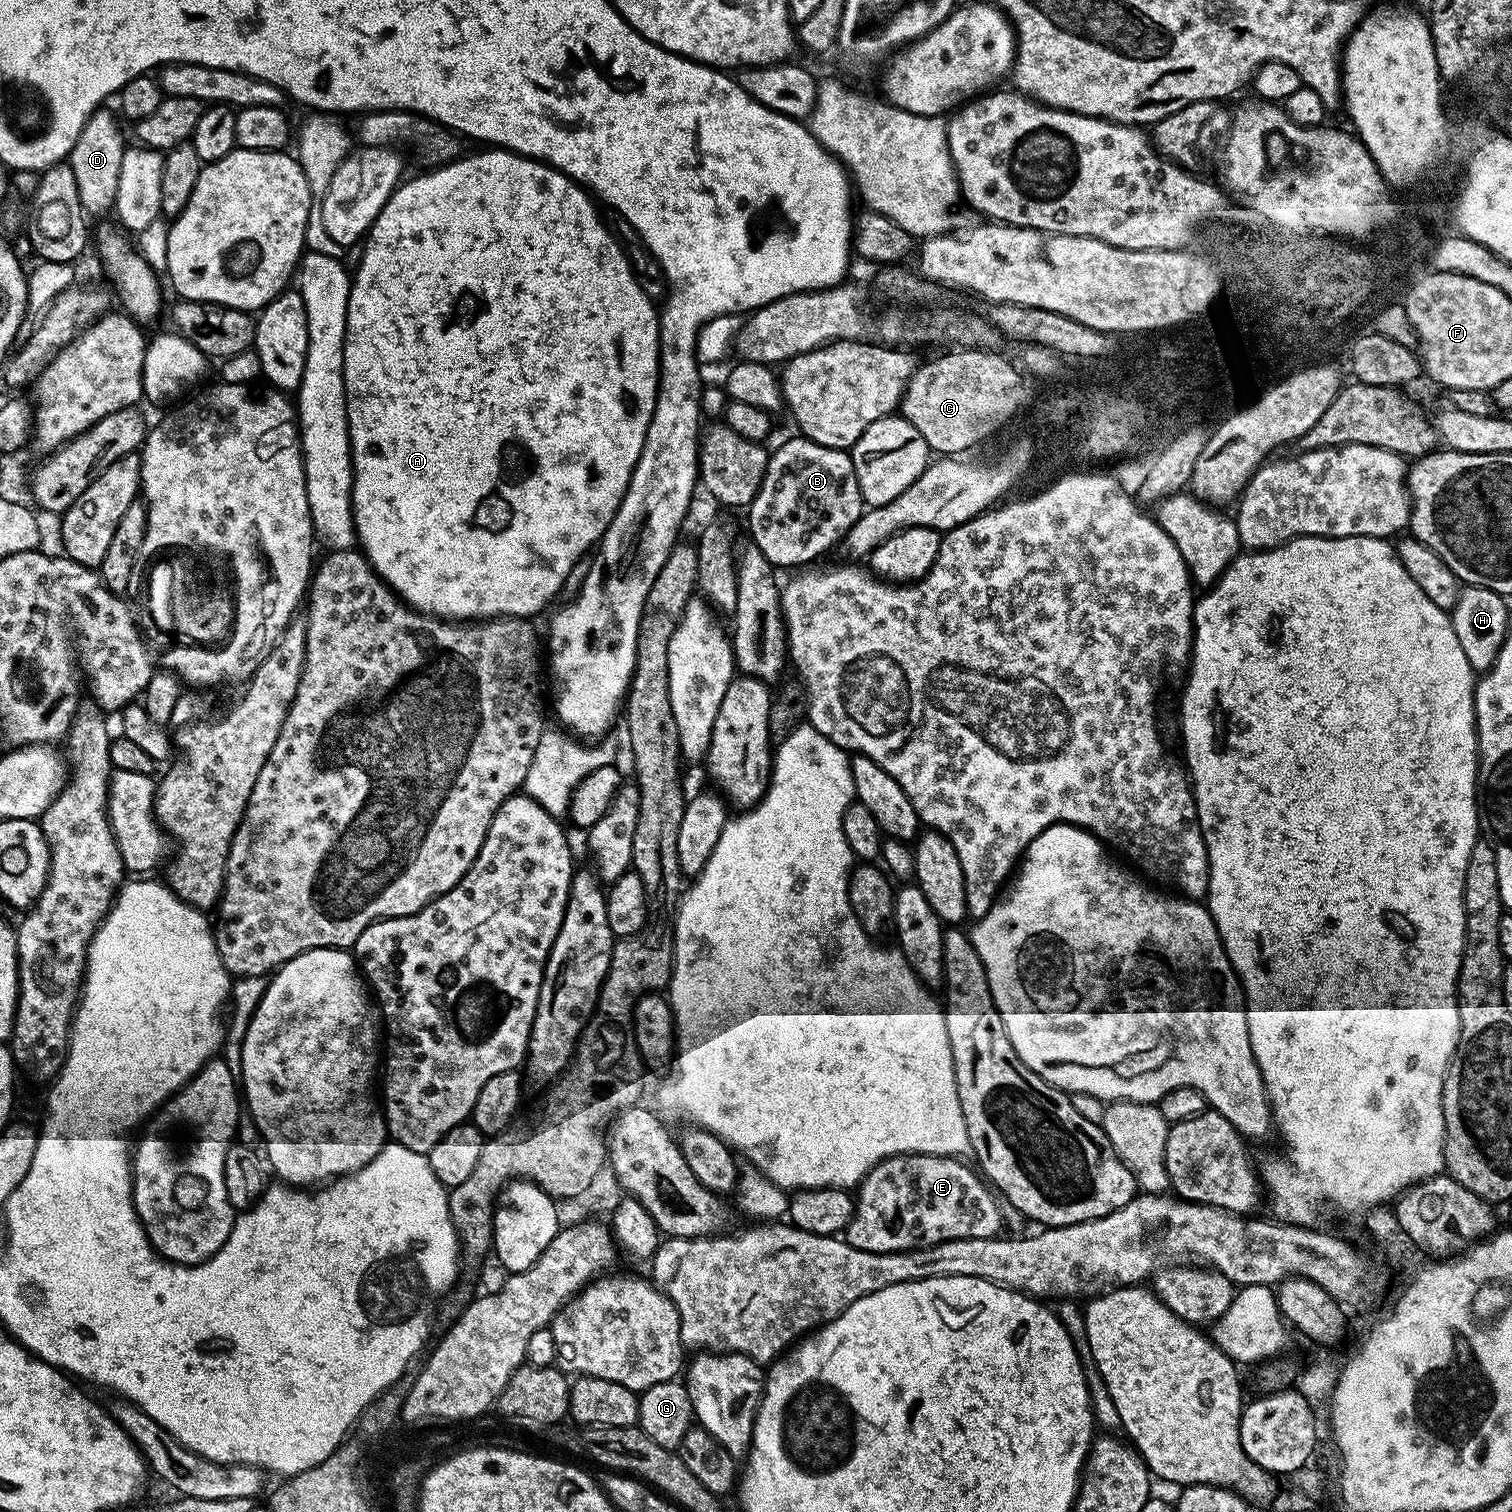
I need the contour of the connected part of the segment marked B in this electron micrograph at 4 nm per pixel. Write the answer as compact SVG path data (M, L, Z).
M799 434L793 436L793 440L778 445L776 452L774 448L769 455L762 486L746 509L751 543L762 550L764 557L780 570L792 568L795 564L808 566L816 562L811 560L818 559L835 544L839 545L850 526L854 526L854 522L858 522L858 518L866 511L851 455L842 448L827 448Z

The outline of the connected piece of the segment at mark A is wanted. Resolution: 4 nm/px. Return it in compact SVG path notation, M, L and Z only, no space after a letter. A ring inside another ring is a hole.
M496 146L496 147L493 147L493 148L492 148L492 149L491 149L491 150L484 150L484 151L488 151L488 152L476 152L476 153L474 153L474 154L473 154L473 156L468 156L468 154L464 154L464 155L461 155L461 157L460 157L460 159L458 159L458 160L454 160L454 161L452 161L452 163L450 163L450 164L442 164L442 165L440 165L440 167L438 167L438 168L434 168L434 169L431 169L431 170L428 170L428 171L425 171L425 173L426 173L426 174L425 174L425 176L416 176L416 177L414 177L414 178L413 178L413 180L408 180L408 179L405 179L405 180L404 180L404 181L403 181L403 183L401 183L401 184L400 184L400 185L399 185L399 187L397 187L397 189L396 189L396 191L395 191L395 192L393 192L393 194L392 194L392 197L390 197L390 198L389 198L389 200L388 200L388 201L387 201L387 202L386 202L386 206L382 206L382 210L381 210L381 211L380 211L380 213L379 213L379 214L378 214L378 218L377 218L377 219L376 219L376 220L375 220L375 221L374 221L374 222L373 222L373 223L372 223L372 226L371 226L371 228L369 228L369 229L368 229L368 234L367 234L367 237L366 237L366 239L365 239L365 240L364 240L364 241L363 241L363 243L364 243L364 257L362 257L362 258L361 258L361 262L360 262L360 266L359 266L359 268L357 268L357 270L356 270L356 271L355 271L355 272L354 272L354 275L353 275L353 276L352 276L352 277L351 277L351 281L352 281L352 289L351 289L351 290L350 290L350 298L349 298L349 299L348 299L348 313L347 313L347 314L346 314L346 342L345 342L345 343L344 343L344 393L345 393L345 394L346 394L346 414L347 414L347 415L348 415L348 437L349 437L349 438L350 438L350 442L351 442L351 443L352 443L352 521L354 521L354 522L355 522L355 523L356 523L356 538L357 538L357 541L358 541L358 544L359 544L359 547L360 547L360 548L361 548L361 549L362 549L362 551L363 551L363 553L364 553L364 555L365 555L365 556L367 556L367 557L368 557L368 560L369 560L369 562L371 562L371 563L372 563L372 568L373 568L373 569L374 569L374 571L375 571L375 572L376 572L376 575L377 575L377 576L379 576L379 577L380 577L380 579L381 579L381 580L383 580L383 581L384 581L384 583L385 583L385 584L387 584L387 585L388 585L388 587L389 587L389 588L391 588L391 589L392 589L392 591L393 591L393 592L395 592L395 593L396 593L396 595L397 595L397 596L399 596L399 597L400 597L400 599L401 599L401 600L403 600L403 601L404 601L404 603L405 603L405 604L407 604L407 605L408 605L408 607L410 607L410 608L415 608L415 609L416 609L416 611L417 611L417 612L422 612L422 613L424 613L424 615L425 615L425 616L434 616L434 617L437 617L437 618L439 618L439 619L442 619L442 620L455 620L455 621L457 621L457 622L479 622L479 621L481 621L481 620L483 620L483 619L485 619L485 618L495 618L495 617L498 617L498 616L522 616L522 617L525 617L525 618L532 618L532 617L535 617L535 615L534 615L534 614L535 614L535 612L540 612L540 611L542 611L542 610L543 610L543 608L544 608L544 607L546 607L546 606L547 606L547 604L548 604L548 603L550 603L550 602L551 602L551 600L552 600L552 599L554 599L554 598L555 598L555 596L556 596L556 595L557 595L557 597L559 597L559 596L560 596L560 595L561 595L561 592L562 592L562 589L563 589L563 587L564 587L564 583L565 583L565 582L566 582L566 576L567 576L567 575L568 575L568 574L570 574L570 570L571 570L571 567L572 567L572 566L574 566L574 564L575 564L575 563L576 563L576 562L578 562L578 560L579 560L579 559L580 559L580 558L582 558L582 557L583 557L583 556L587 556L587 555L589 555L589 553L591 553L591 552L592 552L592 551L593 551L593 549L595 549L595 548L596 548L596 547L597 547L597 545L599 545L599 543L600 543L600 541L601 541L601 540L603 540L603 538L604 538L604 535L605 535L605 534L606 534L606 530L607 530L607 529L608 529L608 527L609 527L609 526L610 526L610 522L611 522L611 521L612 521L612 519L613 519L613 518L614 518L614 514L615 514L615 513L616 513L616 511L617 511L617 510L618 510L618 506L619 506L619 505L620 505L620 503L621 503L621 502L622 502L622 498L623 498L623 497L624 497L624 495L625 495L625 494L626 494L626 490L627 490L627 489L628 489L628 483L629 483L629 482L630 482L630 478L631 478L631 477L632 477L632 475L633 475L633 474L634 474L634 466L635 466L635 465L636 465L636 463L637 463L637 462L638 462L638 458L639 458L639 457L640 457L640 455L641 455L641 454L642 454L642 446L643 446L643 445L644 445L644 443L645 443L645 442L646 442L646 430L647 430L647 429L648 429L648 427L649 427L649 426L650 426L650 422L651 422L651 421L652 421L652 415L653 415L653 414L654 414L654 406L655 406L655 405L656 405L656 392L657 392L657 391L658 391L658 390L659 390L659 388L660 388L660 318L659 318L659 315L658 315L658 308L657 308L657 305L656 305L656 304L655 304L655 303L654 303L654 301L652 301L652 299L650 299L650 298L649 298L649 296L647 296L647 294L646 294L646 293L645 293L645 292L644 292L644 291L643 291L643 290L642 290L642 286L638 286L638 282L637 282L637 281L636 281L636 275L635 275L635 274L634 274L634 273L632 273L632 267L631 267L631 266L630 266L630 262L629 262L629 261L628 261L628 259L627 259L627 258L626 258L626 254L625 254L625 253L624 253L624 249L623 249L623 248L621 248L621 247L620 247L620 242L619 242L619 239L617 239L617 237L616 237L616 236L615 236L615 235L614 235L614 233L613 233L613 231L612 231L612 229L611 229L611 228L609 228L609 227L608 227L608 225L607 225L607 223L605 223L605 221L604 221L604 220L603 220L603 219L602 219L602 216L601 216L601 220L600 220L600 212L599 212L599 210L598 210L598 209L596 209L596 204L597 204L597 201L596 201L596 200L595 200L595 199L593 199L593 197L592 197L592 196L591 196L591 195L589 195L589 193L588 193L588 192L587 192L587 191L585 191L585 189L584 189L584 188L583 188L583 187L581 187L581 185L579 185L579 184L577 184L577 183L576 183L576 181L575 181L575 180L572 180L572 179L570 179L570 178L569 178L569 176L568 176L568 175L567 175L567 174L565 174L565 173L564 173L564 172L559 172L559 171L558 171L558 170L557 170L557 169L556 169L556 168L554 168L554 167L552 167L552 165L551 165L551 164L549 164L549 163L547 163L547 162L541 162L541 161L538 161L538 160L533 160L533 159L532 159L532 157L530 157L530 156L522 156L522 155L520 155L520 153L519 153L519 152L510 152L510 151L507 151L507 150L505 150L505 149L503 149L503 148L501 148L501 147L499 147L499 146Z

